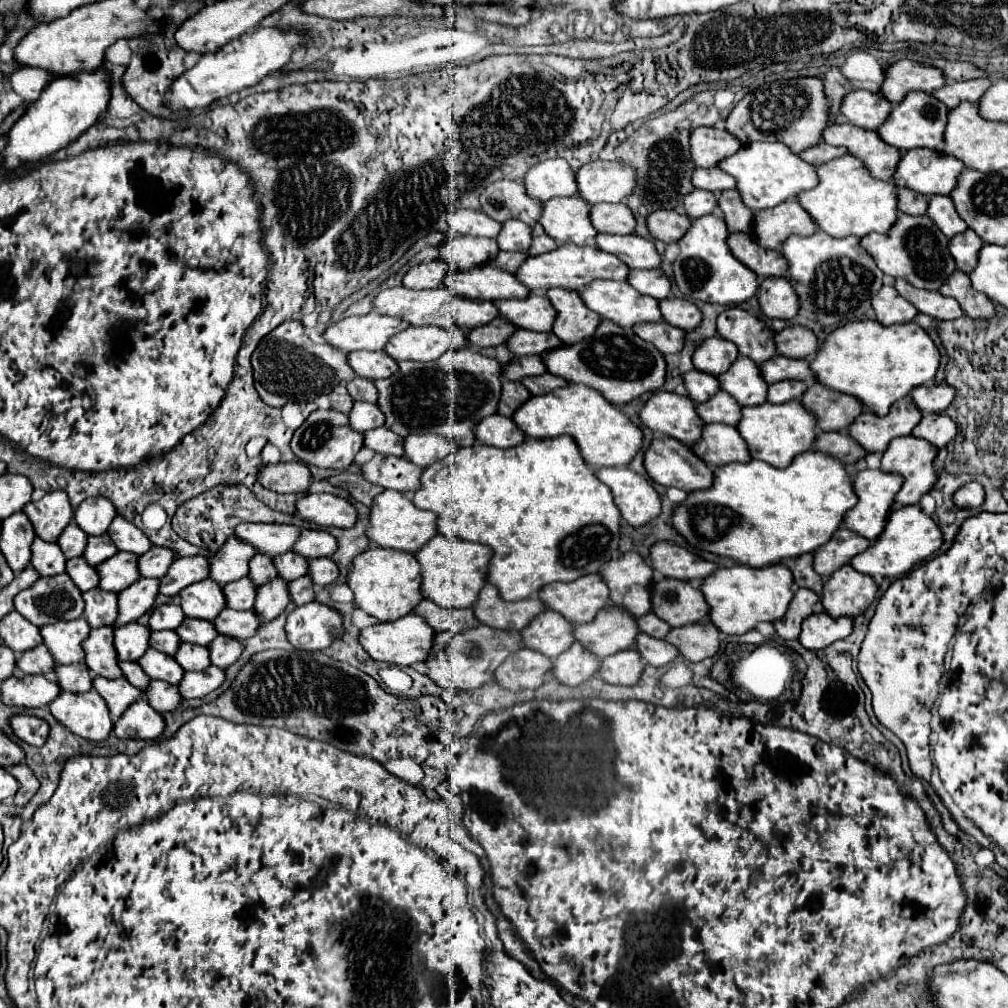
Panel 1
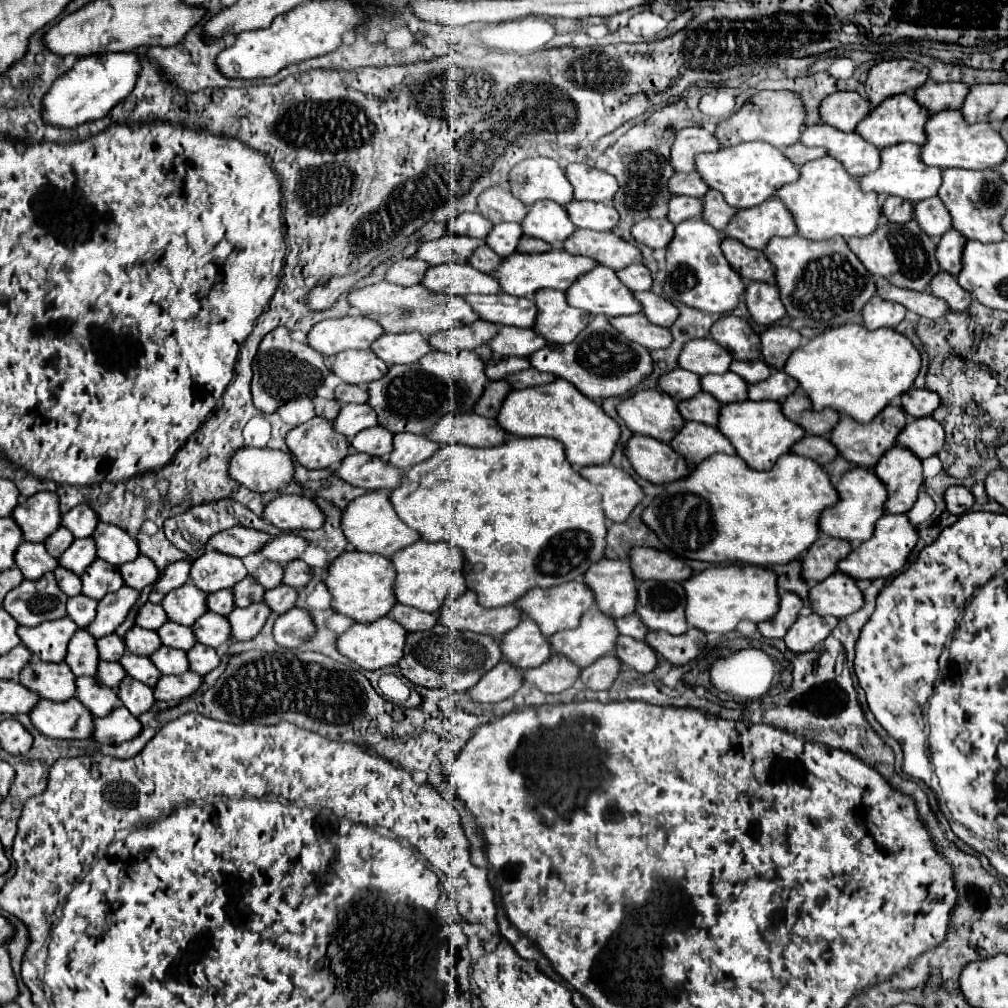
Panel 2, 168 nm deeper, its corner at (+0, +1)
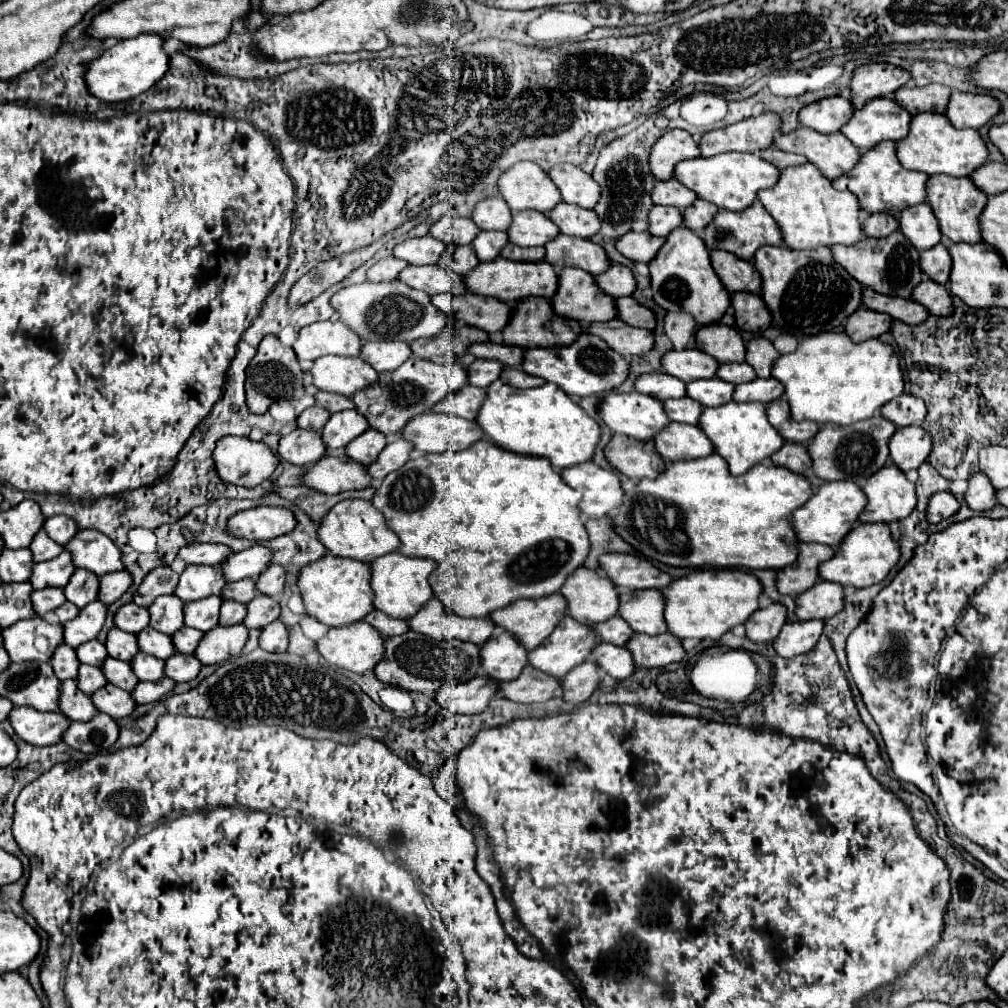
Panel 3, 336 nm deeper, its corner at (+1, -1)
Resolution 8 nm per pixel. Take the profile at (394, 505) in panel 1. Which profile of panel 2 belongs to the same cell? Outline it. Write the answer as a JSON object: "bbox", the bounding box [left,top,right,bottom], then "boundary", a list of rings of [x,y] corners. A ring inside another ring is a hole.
{"bbox":[342,492,420,556],"boundary":[[[368,492],[368,494],[356,498],[354,502],[350,502],[350,506],[344,510],[344,516],[342,516],[342,530],[348,538],[348,542],[356,550],[376,552],[376,554],[384,554],[384,556],[394,556],[398,550],[420,540],[420,534],[416,530],[412,530],[410,526],[406,526],[396,516],[390,496],[382,494],[382,492]]]}

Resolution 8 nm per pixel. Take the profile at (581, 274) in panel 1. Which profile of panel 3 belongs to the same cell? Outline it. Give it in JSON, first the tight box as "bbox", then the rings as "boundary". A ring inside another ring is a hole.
{"bbox":[463,258,557,304],"boundary":[[[497,258],[493,262],[495,264],[483,262],[463,276],[463,284],[471,294],[491,296],[501,302],[515,304],[517,300],[523,300],[527,296],[551,298],[557,288],[557,272],[547,262],[513,262],[513,260],[505,260],[505,258]]]}

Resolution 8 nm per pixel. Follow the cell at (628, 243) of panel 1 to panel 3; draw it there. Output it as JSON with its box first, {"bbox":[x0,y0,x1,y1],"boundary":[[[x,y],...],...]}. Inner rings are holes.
{"bbox":[543,234,609,274],"boundary":[[[561,234],[551,242],[547,242],[545,250],[547,252],[543,260],[549,262],[555,270],[561,270],[563,266],[575,266],[585,272],[597,274],[597,272],[605,272],[605,268],[609,266],[605,250],[587,238]]]}

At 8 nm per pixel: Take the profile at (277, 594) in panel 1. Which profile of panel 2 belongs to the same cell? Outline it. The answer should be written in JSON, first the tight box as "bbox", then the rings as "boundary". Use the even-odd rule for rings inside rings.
{"bbox":[228,600,272,642],"boundary":[[[262,600],[262,602],[254,602],[248,608],[236,608],[232,614],[228,614],[228,620],[232,626],[232,642],[254,638],[266,624],[270,612],[272,610]]]}

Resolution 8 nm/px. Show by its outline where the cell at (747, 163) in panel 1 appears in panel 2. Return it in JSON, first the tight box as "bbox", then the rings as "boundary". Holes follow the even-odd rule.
{"bbox":[696,142,800,208],"boundary":[[[744,142],[738,146],[722,148],[712,154],[698,154],[696,170],[708,186],[724,194],[724,200],[734,208],[752,208],[776,194],[784,184],[796,182],[800,168],[792,164],[782,150],[768,142]]]}

